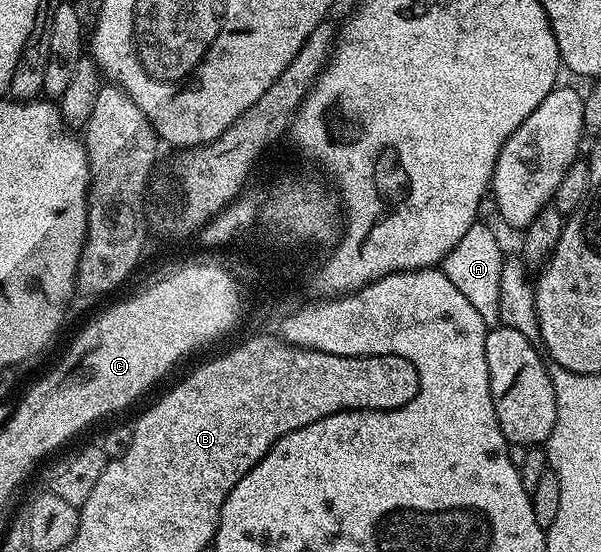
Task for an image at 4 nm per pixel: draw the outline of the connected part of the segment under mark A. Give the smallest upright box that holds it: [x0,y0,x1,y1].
[441,223,505,327]

